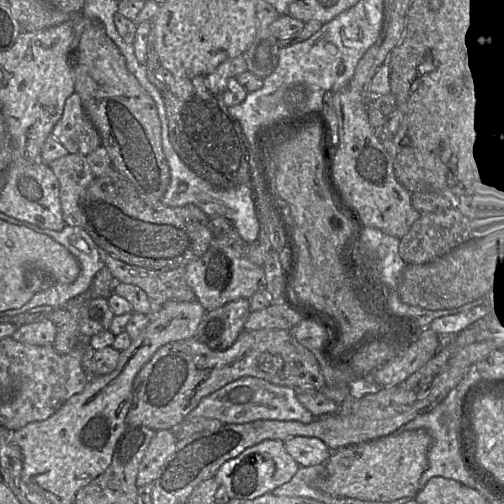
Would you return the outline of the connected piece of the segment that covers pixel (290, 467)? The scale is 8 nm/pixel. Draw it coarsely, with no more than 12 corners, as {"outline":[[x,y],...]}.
{"outline":[[264,440],[214,478],[229,499],[251,500],[290,481],[300,465],[284,441]]}

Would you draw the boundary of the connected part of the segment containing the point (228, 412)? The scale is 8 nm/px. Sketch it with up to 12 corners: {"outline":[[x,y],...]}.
{"outline":[[251,376],[202,398],[185,419],[315,419],[294,388]]}

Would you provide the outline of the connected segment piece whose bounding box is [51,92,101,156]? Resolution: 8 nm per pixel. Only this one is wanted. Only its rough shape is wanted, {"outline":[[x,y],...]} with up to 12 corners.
{"outline":[[76,92],[51,134],[70,154],[86,156],[101,137]]}

